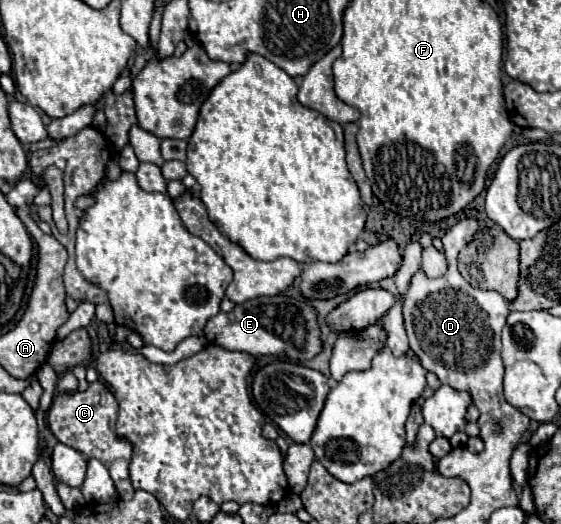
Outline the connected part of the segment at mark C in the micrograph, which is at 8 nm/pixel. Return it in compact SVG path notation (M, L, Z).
M92 382L84 392L56 392L48 410L48 426L62 444L86 454L86 458L100 460L108 468L120 498L130 500L134 496L134 488L128 474L132 444L116 434L116 416L118 402L112 392L102 382Z

